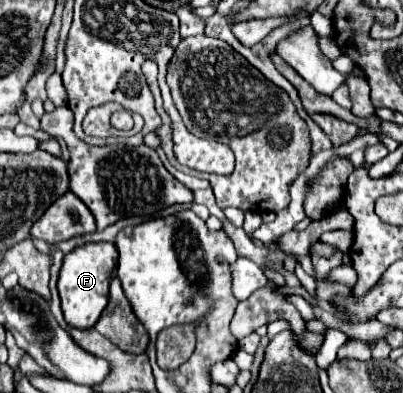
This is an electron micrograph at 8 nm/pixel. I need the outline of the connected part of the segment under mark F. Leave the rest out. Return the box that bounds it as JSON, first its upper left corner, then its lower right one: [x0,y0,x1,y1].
[58,243,118,331]

